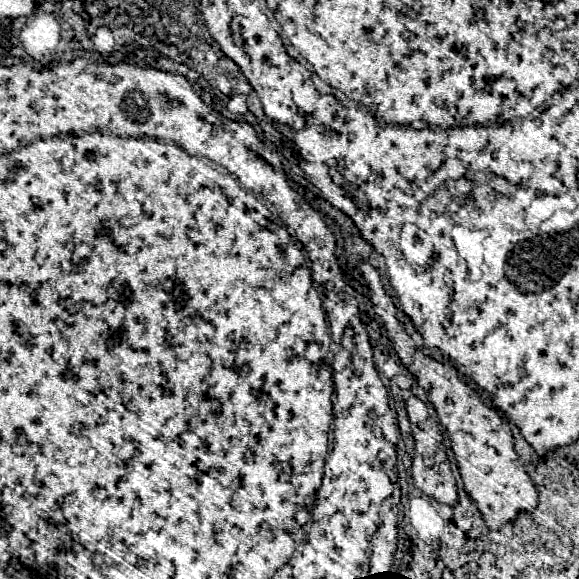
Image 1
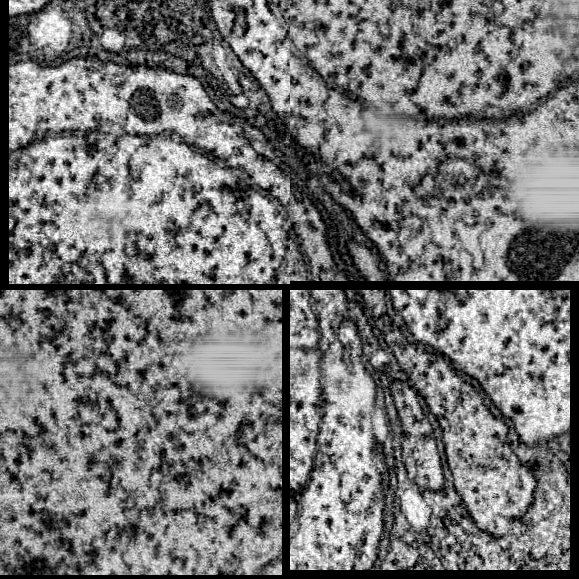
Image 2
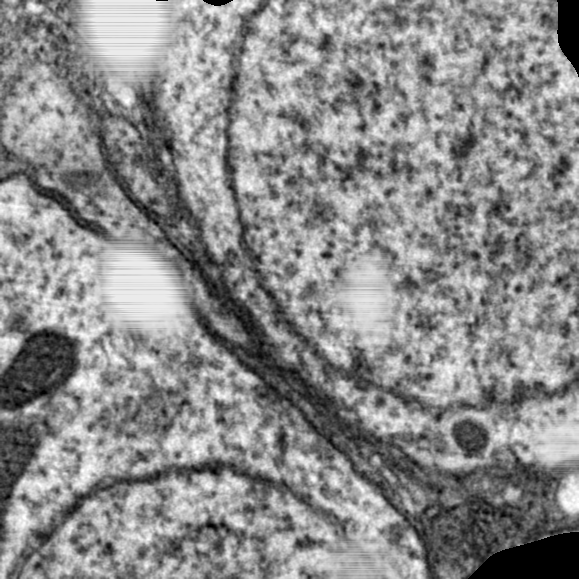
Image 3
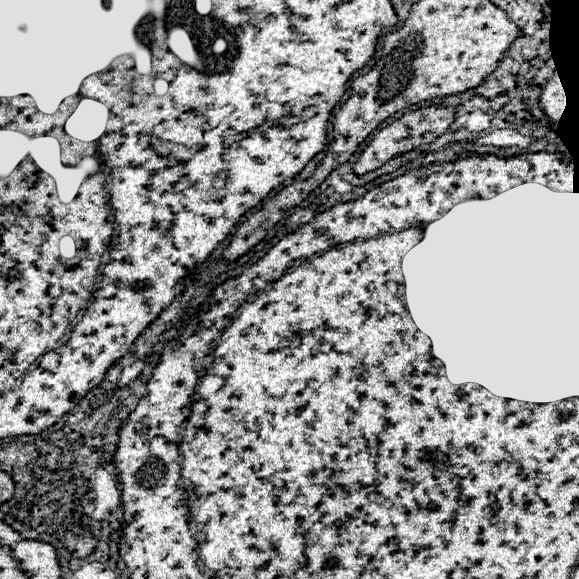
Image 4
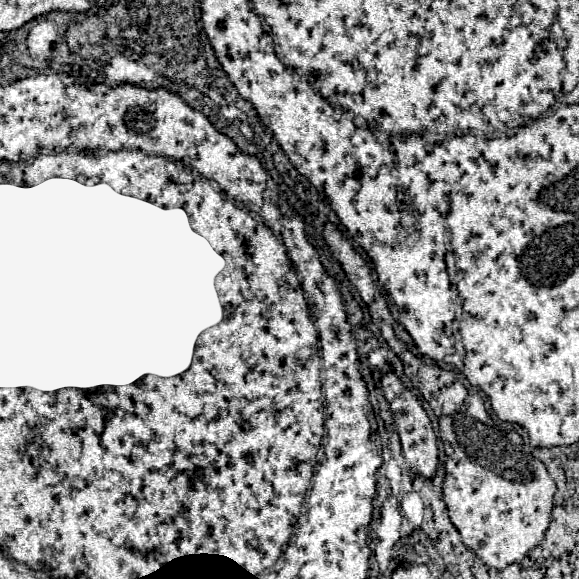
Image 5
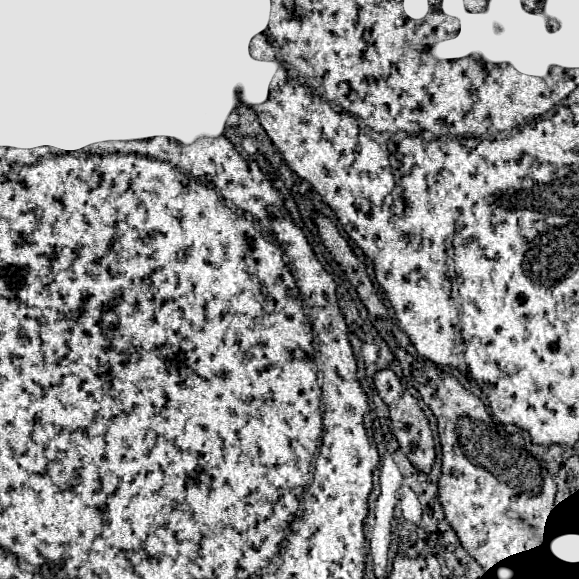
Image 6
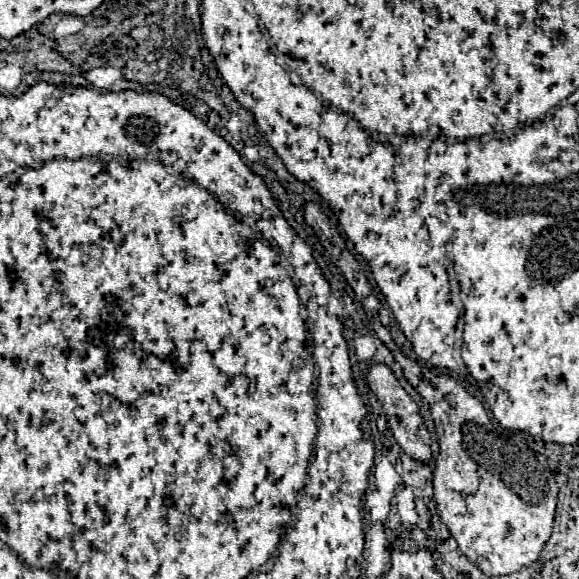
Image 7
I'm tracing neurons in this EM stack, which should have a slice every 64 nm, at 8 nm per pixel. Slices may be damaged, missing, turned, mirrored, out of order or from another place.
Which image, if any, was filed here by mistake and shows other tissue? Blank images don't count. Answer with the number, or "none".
none

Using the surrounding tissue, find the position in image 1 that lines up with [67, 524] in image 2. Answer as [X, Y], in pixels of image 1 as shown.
[75, 529]

